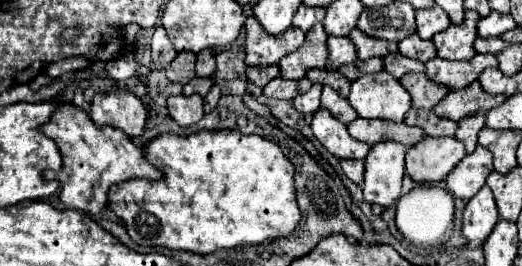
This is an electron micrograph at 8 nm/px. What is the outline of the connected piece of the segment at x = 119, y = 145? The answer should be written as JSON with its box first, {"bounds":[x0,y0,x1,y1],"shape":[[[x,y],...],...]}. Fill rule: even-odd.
{"bounds":[40,104,162,214],"shape":[[[62,104],[48,124],[40,126],[40,130],[48,138],[52,138],[60,148],[64,160],[62,170],[48,172],[46,176],[52,176],[54,180],[60,182],[62,190],[58,198],[66,208],[80,210],[86,214],[98,214],[108,202],[108,190],[112,184],[130,178],[150,178],[150,180],[162,178],[162,172],[144,158],[142,148],[138,148],[132,138],[110,126],[106,128],[94,126],[90,116],[74,104]]]}

